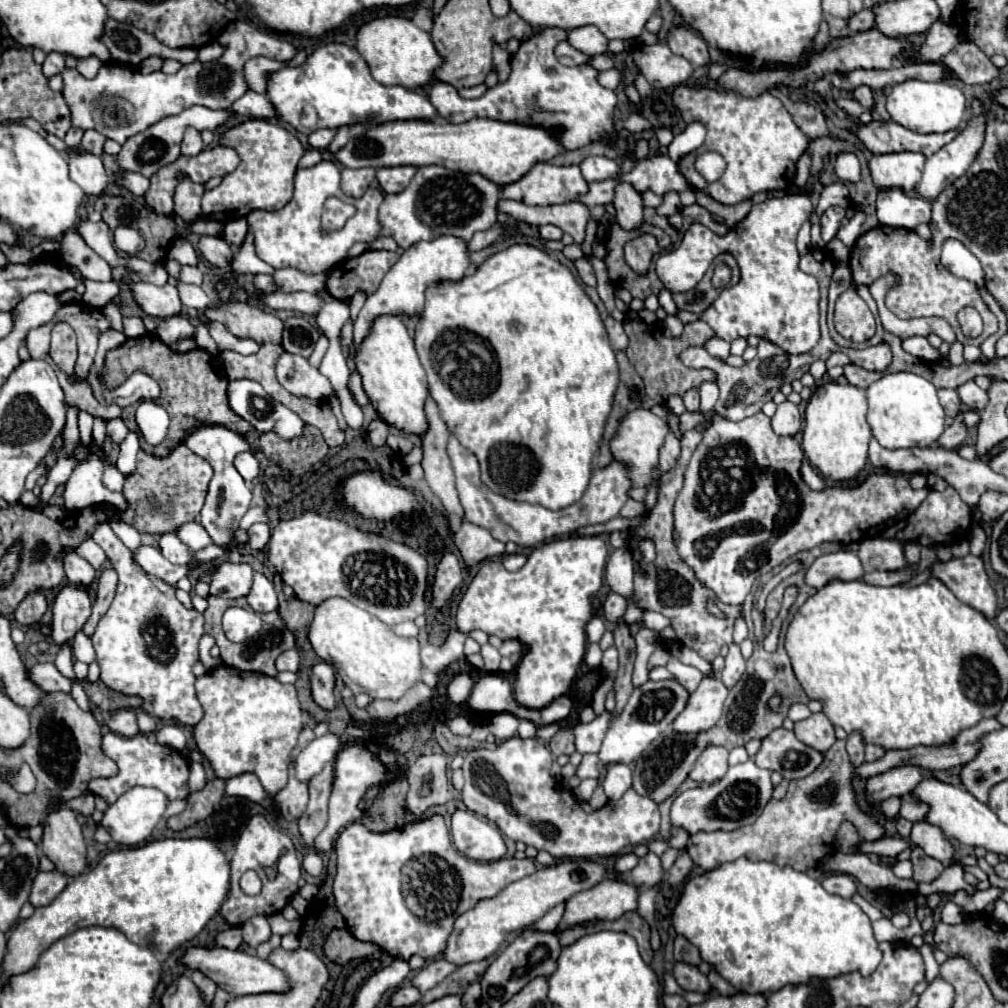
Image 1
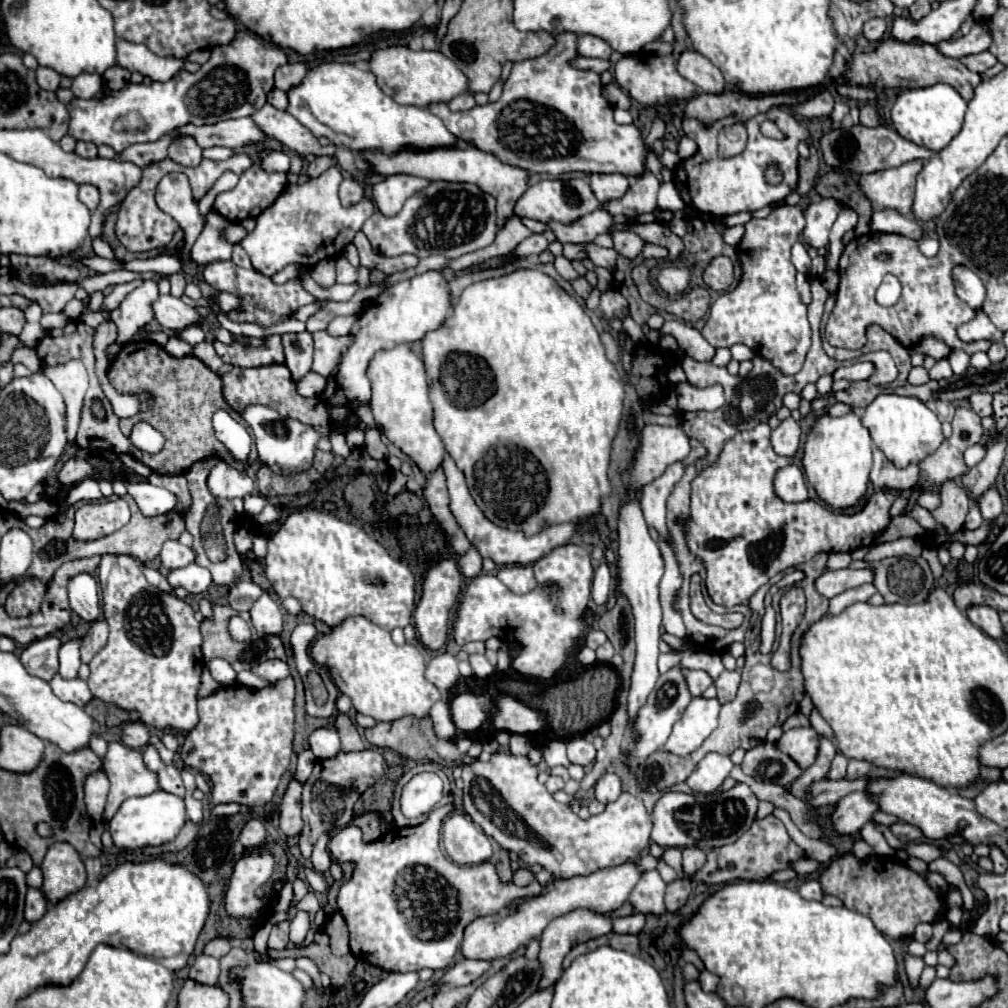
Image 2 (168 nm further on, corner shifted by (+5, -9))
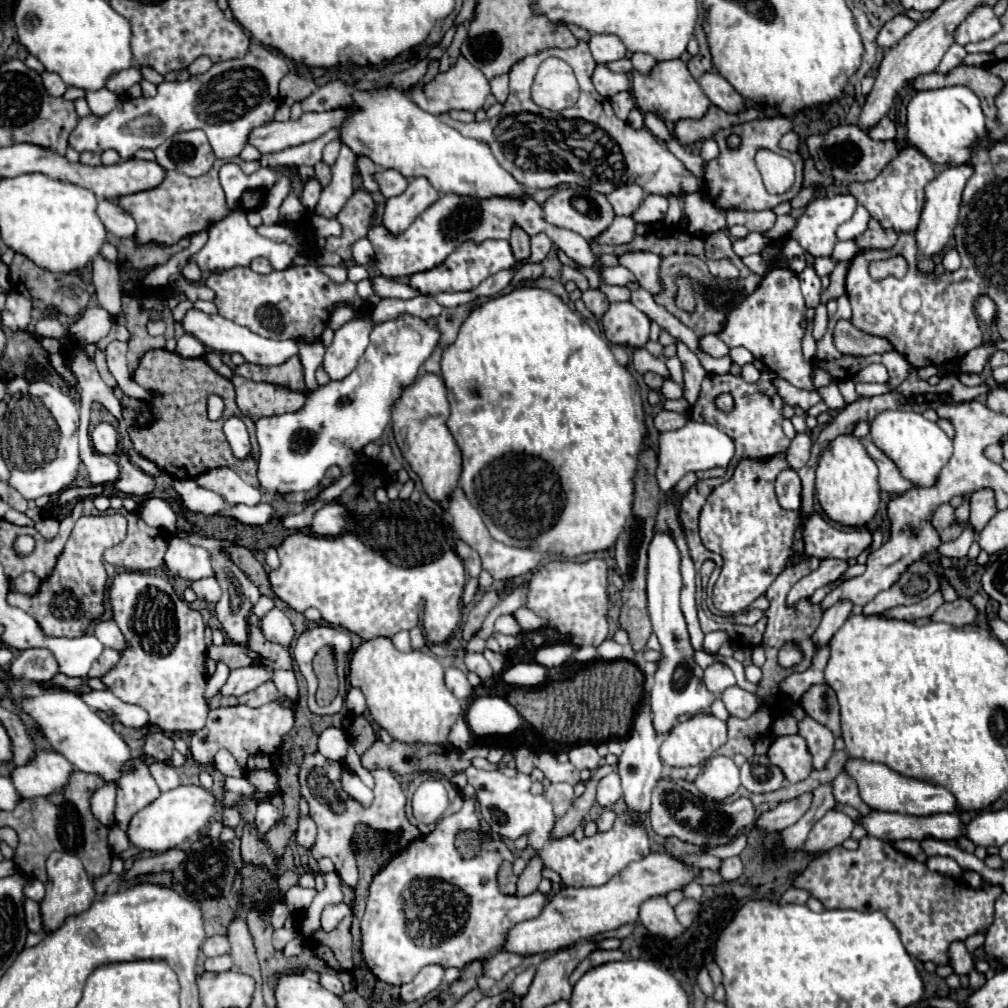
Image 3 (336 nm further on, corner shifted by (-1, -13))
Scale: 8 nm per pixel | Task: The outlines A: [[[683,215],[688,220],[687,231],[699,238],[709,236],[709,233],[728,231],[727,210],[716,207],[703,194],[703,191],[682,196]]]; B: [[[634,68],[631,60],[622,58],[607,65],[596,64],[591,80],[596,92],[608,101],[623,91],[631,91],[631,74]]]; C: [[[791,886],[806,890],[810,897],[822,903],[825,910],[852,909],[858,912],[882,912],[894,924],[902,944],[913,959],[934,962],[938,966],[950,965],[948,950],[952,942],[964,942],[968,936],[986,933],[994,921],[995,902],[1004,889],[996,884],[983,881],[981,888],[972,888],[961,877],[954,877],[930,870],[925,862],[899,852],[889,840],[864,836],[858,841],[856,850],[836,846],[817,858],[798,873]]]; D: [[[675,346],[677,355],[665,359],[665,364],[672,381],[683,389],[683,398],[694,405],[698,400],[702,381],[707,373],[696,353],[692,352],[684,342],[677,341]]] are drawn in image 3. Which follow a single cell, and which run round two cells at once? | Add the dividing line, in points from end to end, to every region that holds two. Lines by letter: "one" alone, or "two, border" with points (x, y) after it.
A: one
B: two, border (607, 64), (613, 71), (625, 72), (630, 75)
C: one
D: two, border (677, 355), (682, 368), (683, 389)

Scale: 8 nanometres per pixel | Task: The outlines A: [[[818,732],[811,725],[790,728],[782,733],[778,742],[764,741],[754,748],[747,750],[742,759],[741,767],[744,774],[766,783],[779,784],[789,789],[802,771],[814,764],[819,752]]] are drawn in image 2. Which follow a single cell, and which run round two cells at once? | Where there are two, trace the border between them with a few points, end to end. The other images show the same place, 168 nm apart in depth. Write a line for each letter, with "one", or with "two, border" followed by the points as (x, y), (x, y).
A: two, border (774, 743), (789, 757), (803, 770)

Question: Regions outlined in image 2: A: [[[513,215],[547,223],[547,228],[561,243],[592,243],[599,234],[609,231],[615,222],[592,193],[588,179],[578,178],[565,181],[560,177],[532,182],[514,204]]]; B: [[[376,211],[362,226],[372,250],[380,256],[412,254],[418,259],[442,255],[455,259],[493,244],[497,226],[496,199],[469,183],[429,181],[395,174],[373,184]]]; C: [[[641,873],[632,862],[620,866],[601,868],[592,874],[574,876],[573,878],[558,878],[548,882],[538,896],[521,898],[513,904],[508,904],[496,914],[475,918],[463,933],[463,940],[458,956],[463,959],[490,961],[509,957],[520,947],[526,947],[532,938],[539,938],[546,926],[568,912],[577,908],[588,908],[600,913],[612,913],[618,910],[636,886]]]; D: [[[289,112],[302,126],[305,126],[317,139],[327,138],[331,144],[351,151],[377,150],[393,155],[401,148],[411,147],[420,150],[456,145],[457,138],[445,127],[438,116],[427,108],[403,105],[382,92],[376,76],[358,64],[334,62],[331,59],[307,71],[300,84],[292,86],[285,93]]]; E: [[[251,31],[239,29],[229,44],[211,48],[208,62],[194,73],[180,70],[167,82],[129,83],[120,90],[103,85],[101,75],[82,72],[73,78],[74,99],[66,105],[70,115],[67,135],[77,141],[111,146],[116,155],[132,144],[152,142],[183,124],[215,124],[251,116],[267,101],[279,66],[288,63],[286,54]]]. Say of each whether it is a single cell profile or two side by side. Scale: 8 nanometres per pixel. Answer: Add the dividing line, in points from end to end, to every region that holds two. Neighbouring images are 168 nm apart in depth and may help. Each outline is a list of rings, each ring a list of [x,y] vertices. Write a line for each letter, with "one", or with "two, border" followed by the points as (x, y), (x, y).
A: two, border (600, 207), (568, 223), (555, 219), (550, 219), (546, 222)
B: two, border (429, 181), (421, 190), (410, 195), (393, 215), (385, 215), (376, 210)
C: one
D: one
E: two, border (103, 85), (91, 97), (75, 97)

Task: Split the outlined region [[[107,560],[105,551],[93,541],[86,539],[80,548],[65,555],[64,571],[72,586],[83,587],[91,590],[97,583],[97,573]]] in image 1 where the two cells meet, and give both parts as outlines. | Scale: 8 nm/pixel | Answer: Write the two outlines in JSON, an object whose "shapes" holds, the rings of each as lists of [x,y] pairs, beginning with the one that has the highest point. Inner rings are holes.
{"shapes":[[[[93,538],[86,539],[86,541],[83,541],[81,543],[80,548],[76,550],[76,553],[78,553],[81,558],[85,558],[89,563],[91,563],[91,566],[93,568],[96,568],[98,570],[101,570],[104,566],[103,564],[107,560],[107,557],[105,556],[105,551],[93,541]]],[[[71,551],[65,555],[63,561],[66,577],[72,586],[83,587],[87,590],[95,587],[98,569],[93,568],[85,558],[81,558],[76,551]]]]}

